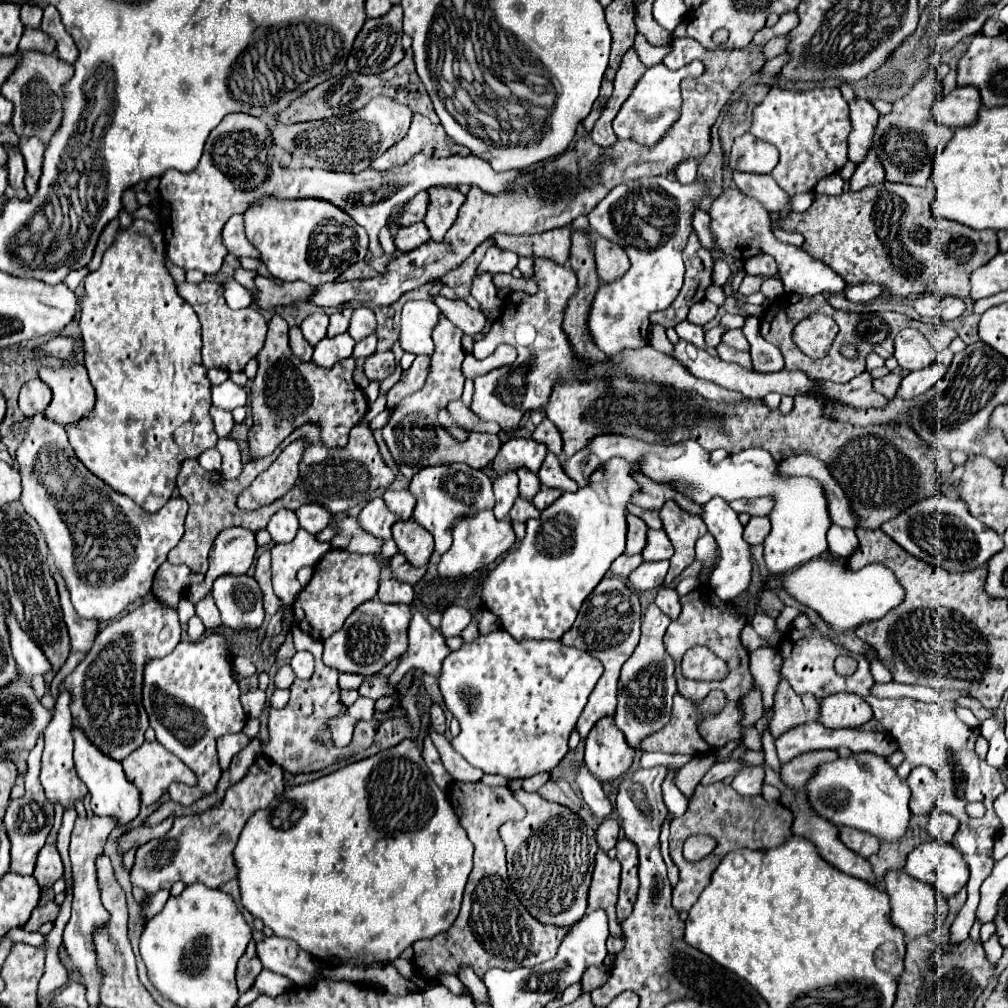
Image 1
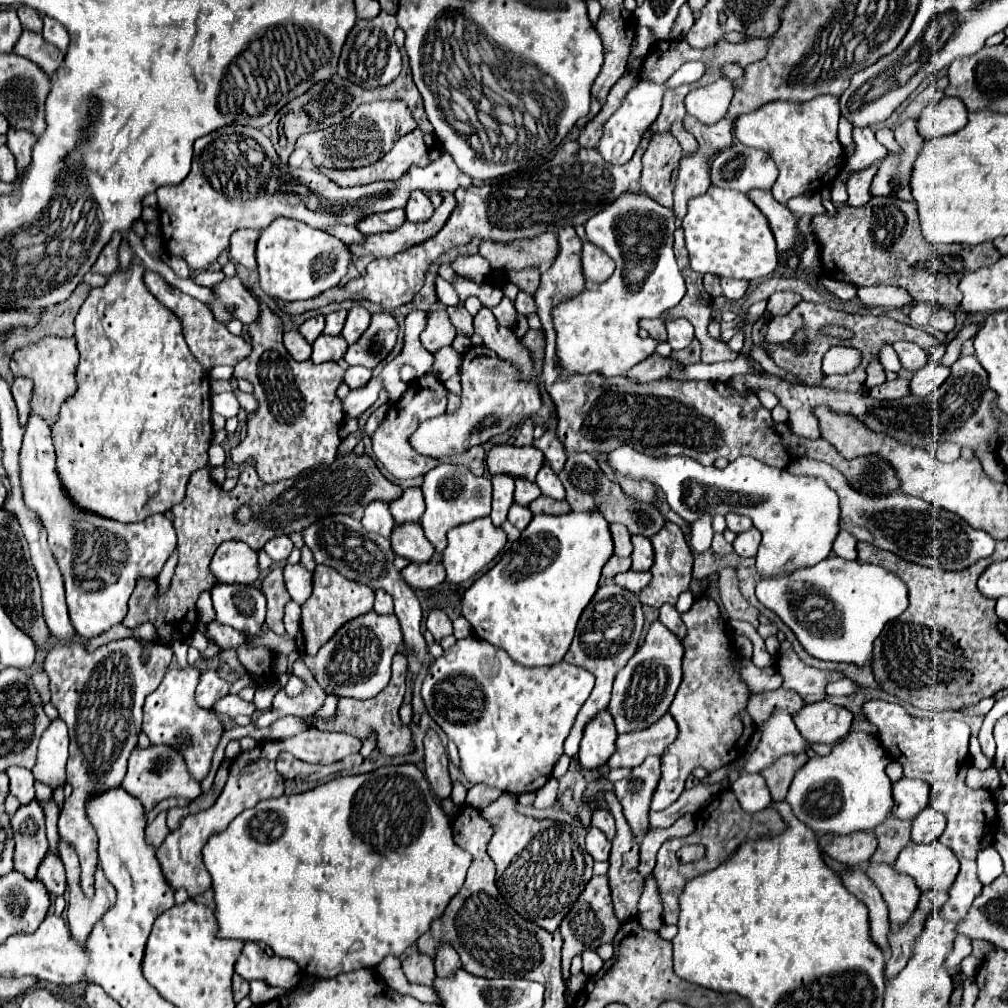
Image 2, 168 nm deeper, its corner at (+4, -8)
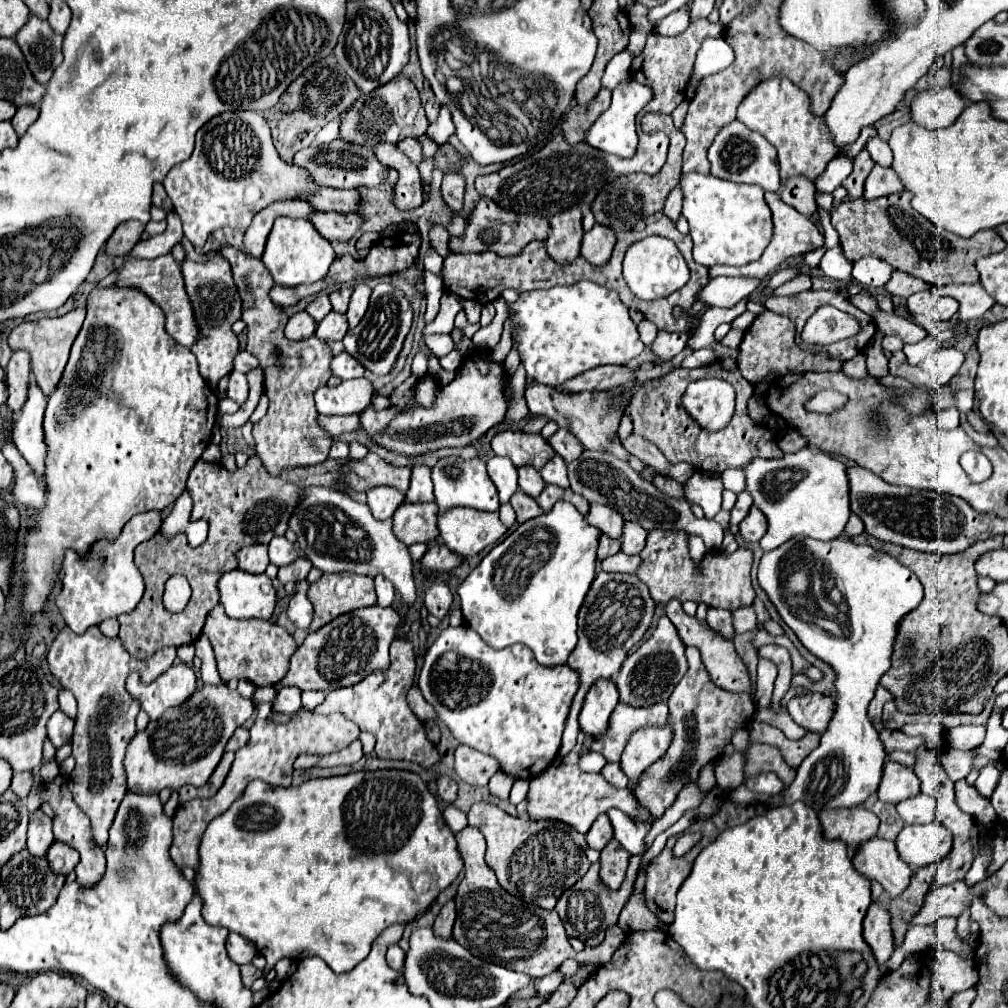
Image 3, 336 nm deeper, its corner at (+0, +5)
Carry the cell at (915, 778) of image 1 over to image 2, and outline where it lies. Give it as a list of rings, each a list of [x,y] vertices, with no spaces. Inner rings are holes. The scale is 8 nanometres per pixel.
[[[902,777],[892,783],[892,799],[892,815],[898,819],[912,819],[928,805],[928,783]]]

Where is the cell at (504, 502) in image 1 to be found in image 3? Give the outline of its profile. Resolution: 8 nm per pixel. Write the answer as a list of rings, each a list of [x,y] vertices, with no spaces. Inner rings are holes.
[[[494,456],[488,460],[488,474],[498,488],[500,494],[500,504],[506,504],[510,496],[518,490],[518,476],[516,476],[516,466],[512,466],[510,458]]]

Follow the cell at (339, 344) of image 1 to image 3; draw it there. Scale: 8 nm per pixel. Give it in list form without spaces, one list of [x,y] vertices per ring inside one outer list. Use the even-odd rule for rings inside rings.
[[[338,312],[326,314],[324,320],[320,320],[318,326],[316,326],[316,338],[326,340],[326,342],[342,340],[346,332],[348,332],[346,316],[344,316],[344,314],[338,314]]]

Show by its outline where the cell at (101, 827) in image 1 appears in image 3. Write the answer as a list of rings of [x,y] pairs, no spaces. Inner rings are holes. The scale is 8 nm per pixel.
[[[98,626],[88,628],[84,634],[72,634],[72,630],[62,628],[48,650],[50,672],[60,680],[62,688],[68,688],[76,702],[76,728],[72,736],[72,756],[76,758],[76,768],[66,778],[68,790],[74,802],[84,810],[92,822],[92,836],[98,846],[106,846],[108,830],[112,826],[116,808],[126,792],[124,774],[124,754],[130,738],[136,734],[136,716],[140,712],[140,702],[126,692],[126,678],[130,672],[138,672],[144,684],[164,674],[176,658],[176,648],[168,646],[158,650],[148,660],[136,660],[124,650],[120,638],[106,638]]]

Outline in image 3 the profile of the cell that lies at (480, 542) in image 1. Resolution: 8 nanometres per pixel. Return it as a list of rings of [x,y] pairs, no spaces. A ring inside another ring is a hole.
[[[452,508],[452,510],[444,512],[442,516],[438,516],[438,528],[440,528],[440,536],[442,536],[444,544],[460,558],[476,556],[484,548],[496,544],[508,530],[500,522],[498,512],[482,512],[482,510],[472,510],[472,508]]]

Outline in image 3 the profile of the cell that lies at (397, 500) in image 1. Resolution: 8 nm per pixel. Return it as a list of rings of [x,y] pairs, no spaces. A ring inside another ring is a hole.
[[[414,466],[410,488],[406,492],[406,502],[432,502],[432,480],[430,480],[430,468],[428,466]]]

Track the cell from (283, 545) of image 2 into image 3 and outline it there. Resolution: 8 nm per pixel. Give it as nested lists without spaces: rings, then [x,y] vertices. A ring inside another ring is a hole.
[[[286,536],[272,538],[272,542],[268,544],[268,550],[270,550],[270,562],[276,566],[286,566],[298,556],[294,552],[294,546],[286,540]]]

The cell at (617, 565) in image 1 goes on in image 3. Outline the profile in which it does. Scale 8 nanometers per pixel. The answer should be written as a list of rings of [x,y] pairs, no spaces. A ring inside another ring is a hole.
[[[602,536],[600,538],[600,546],[598,546],[598,560],[604,560],[612,554],[618,554],[620,552],[620,540],[614,540],[614,538],[608,538],[608,536]]]

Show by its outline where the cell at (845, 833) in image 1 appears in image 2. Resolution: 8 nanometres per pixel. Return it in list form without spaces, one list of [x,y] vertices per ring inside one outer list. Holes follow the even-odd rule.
[[[856,831],[848,835],[826,833],[818,839],[818,845],[828,857],[850,867],[860,867],[866,865],[876,851],[876,835],[872,831]]]

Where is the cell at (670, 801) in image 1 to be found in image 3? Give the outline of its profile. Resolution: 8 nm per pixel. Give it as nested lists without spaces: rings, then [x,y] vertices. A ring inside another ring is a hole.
[[[686,648],[686,658],[688,658],[688,672],[680,680],[680,684],[674,688],[672,696],[668,698],[668,708],[670,708],[670,722],[672,722],[672,742],[666,750],[666,754],[654,762],[642,776],[640,784],[632,790],[636,798],[640,800],[642,806],[646,806],[654,818],[660,818],[668,806],[676,800],[676,794],[680,788],[698,778],[698,770],[714,762],[722,756],[726,744],[730,744],[732,734],[738,728],[746,728],[750,720],[756,714],[756,704],[748,692],[730,692],[730,690],[720,690],[708,676],[700,652],[696,648]]]

